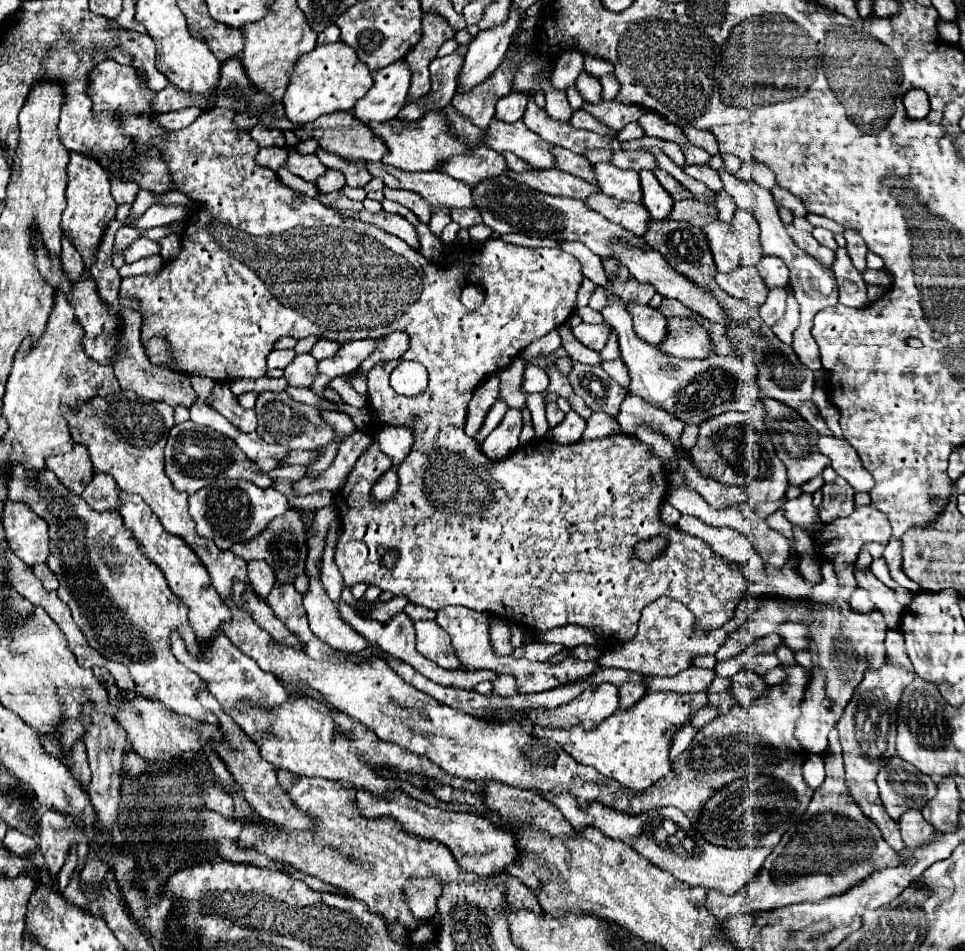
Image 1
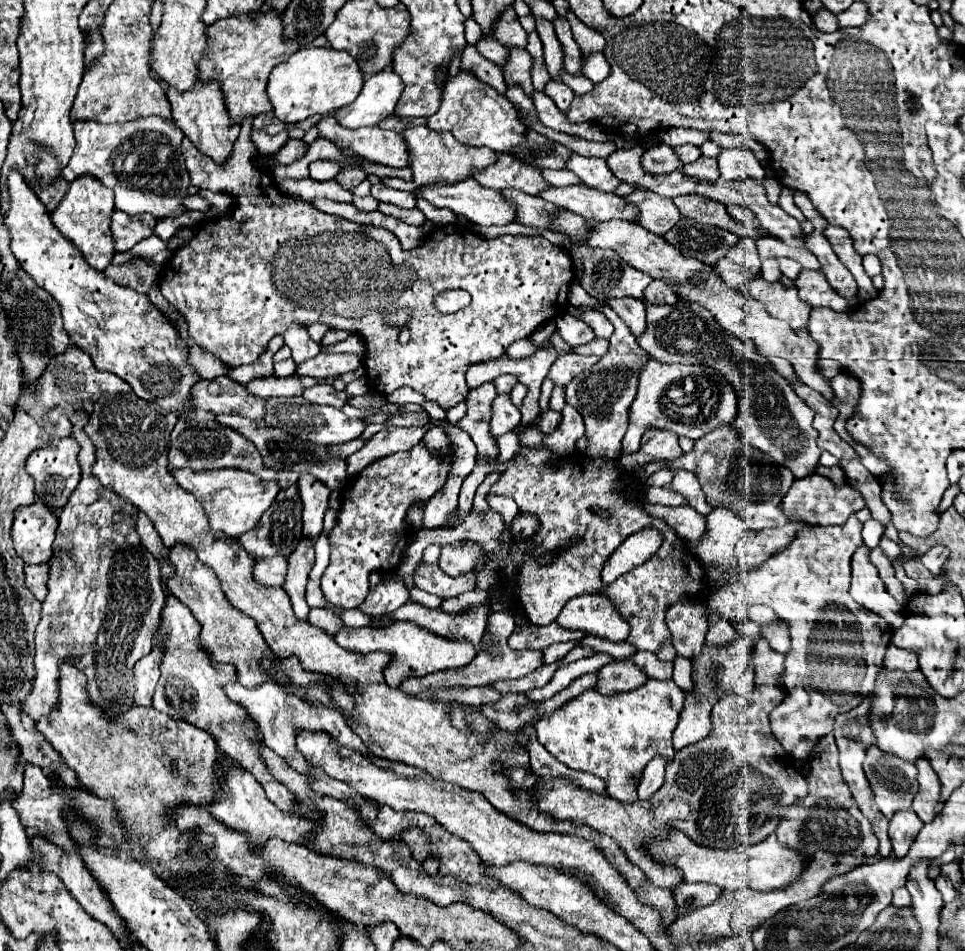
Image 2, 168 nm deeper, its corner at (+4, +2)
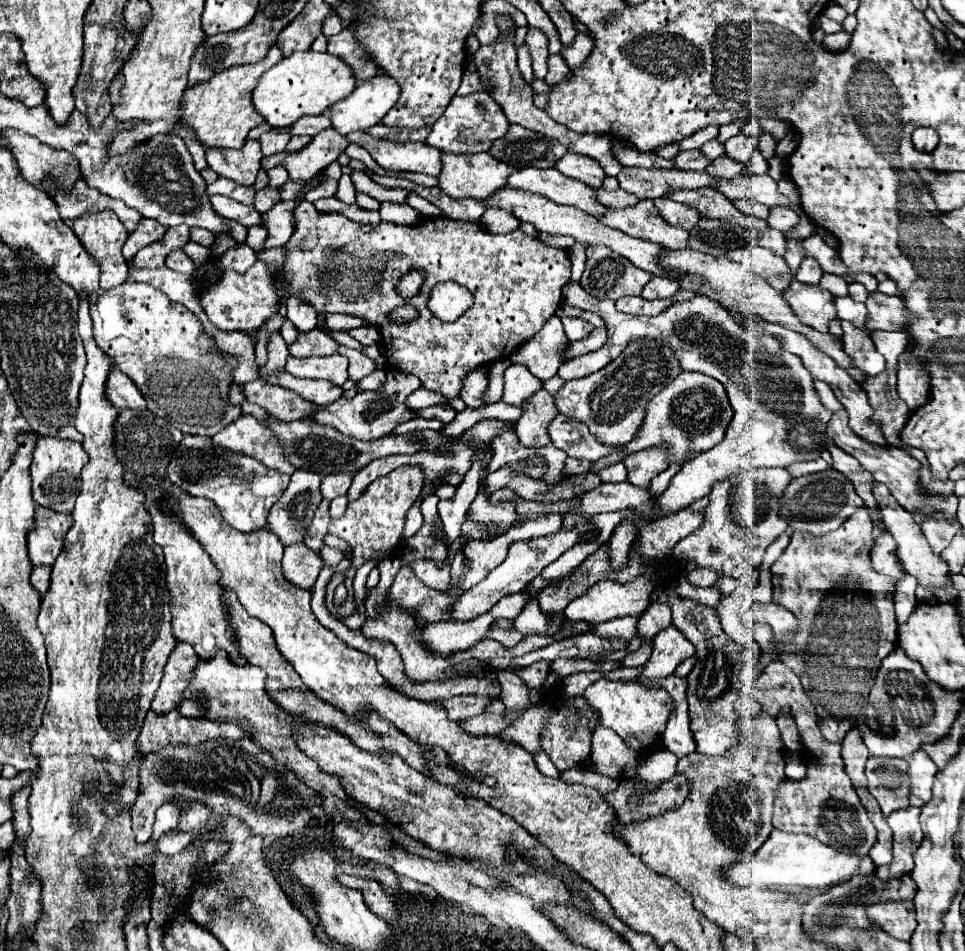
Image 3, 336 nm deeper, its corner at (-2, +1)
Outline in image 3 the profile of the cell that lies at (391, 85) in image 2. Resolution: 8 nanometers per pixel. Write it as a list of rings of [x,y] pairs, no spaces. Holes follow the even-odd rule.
[[[376,75],[372,81],[362,81],[356,85],[354,93],[328,109],[332,129],[342,135],[352,131],[366,131],[368,127],[382,121],[398,97],[400,87],[388,75]]]

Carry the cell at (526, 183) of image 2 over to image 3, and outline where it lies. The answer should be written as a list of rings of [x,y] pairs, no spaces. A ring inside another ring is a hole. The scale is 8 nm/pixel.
[[[524,167],[510,175],[508,185],[514,189],[528,189],[530,193],[538,193],[548,197],[550,201],[574,205],[594,217],[602,217],[608,209],[596,199],[596,189],[584,185],[576,179],[564,177],[556,169],[534,169]],[[530,185],[530,187],[528,187]]]

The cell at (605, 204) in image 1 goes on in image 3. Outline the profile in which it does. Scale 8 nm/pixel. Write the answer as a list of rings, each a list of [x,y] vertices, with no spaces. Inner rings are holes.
[[[658,197],[658,199],[654,199],[654,203],[660,209],[660,215],[670,225],[676,225],[676,227],[682,227],[682,229],[690,231],[702,219],[702,215],[698,213],[698,209],[694,209],[690,205],[684,205],[684,203],[676,203],[676,201],[668,199],[668,197]]]

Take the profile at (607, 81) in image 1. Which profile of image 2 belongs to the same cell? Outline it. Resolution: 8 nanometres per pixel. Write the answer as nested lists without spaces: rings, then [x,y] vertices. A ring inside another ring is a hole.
[[[592,54],[592,56],[584,56],[584,72],[586,76],[594,82],[594,84],[600,84],[602,80],[608,78],[610,74],[610,64],[606,62],[604,54]]]

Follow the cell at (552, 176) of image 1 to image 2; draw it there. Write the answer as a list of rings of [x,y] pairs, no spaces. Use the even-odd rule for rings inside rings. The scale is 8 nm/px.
[[[574,184],[564,188],[550,186],[546,188],[546,192],[542,192],[542,198],[552,204],[558,204],[564,210],[570,210],[584,218],[594,218],[600,222],[614,220],[614,218],[634,222],[638,216],[636,208],[624,202],[620,196],[594,190],[586,184]]]

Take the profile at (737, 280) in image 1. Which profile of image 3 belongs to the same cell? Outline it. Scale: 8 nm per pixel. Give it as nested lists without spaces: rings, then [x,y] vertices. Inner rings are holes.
[[[792,281],[790,289],[784,293],[788,303],[800,321],[808,323],[816,331],[828,331],[830,321],[836,319],[836,307],[832,305],[834,297],[826,289],[818,285],[804,285],[800,281]]]

